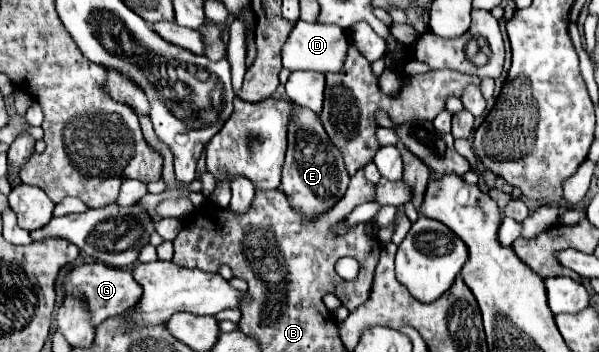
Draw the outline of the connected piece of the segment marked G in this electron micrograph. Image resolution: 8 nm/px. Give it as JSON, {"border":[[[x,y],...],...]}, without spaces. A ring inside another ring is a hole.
{"border":[[[92,262],[92,264],[82,264],[76,266],[68,276],[64,284],[64,294],[66,296],[82,296],[88,308],[92,310],[92,324],[98,326],[110,316],[126,316],[130,310],[134,310],[140,302],[142,296],[142,286],[132,278],[128,270],[122,268],[112,268],[102,262]]]}

